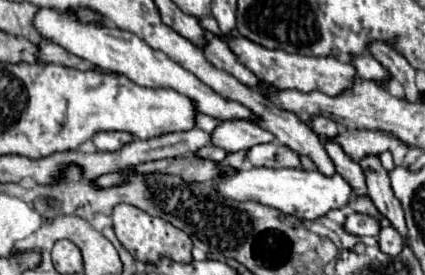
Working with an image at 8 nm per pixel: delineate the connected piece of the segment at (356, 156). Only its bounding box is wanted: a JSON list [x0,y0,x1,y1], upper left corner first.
[334,130,408,164]

